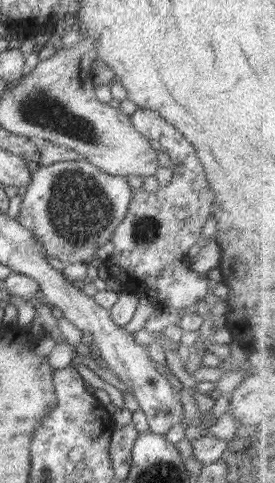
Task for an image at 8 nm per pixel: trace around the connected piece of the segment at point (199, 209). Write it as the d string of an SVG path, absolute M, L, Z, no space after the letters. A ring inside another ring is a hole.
M137 109L130 115L131 124L138 130L155 150L167 152L171 158L173 177L165 187L160 187L155 193L147 193L144 189L135 191L129 209L123 222L115 228L111 242L115 250L104 265L110 277L115 278L122 286L122 290L137 296L147 295L149 291L157 293L158 307L187 310L193 304L205 300L208 291L208 278L197 275L189 265L188 251L202 236L202 229L208 216L214 214L216 194L208 181L207 171L196 153L195 147L160 114Z

